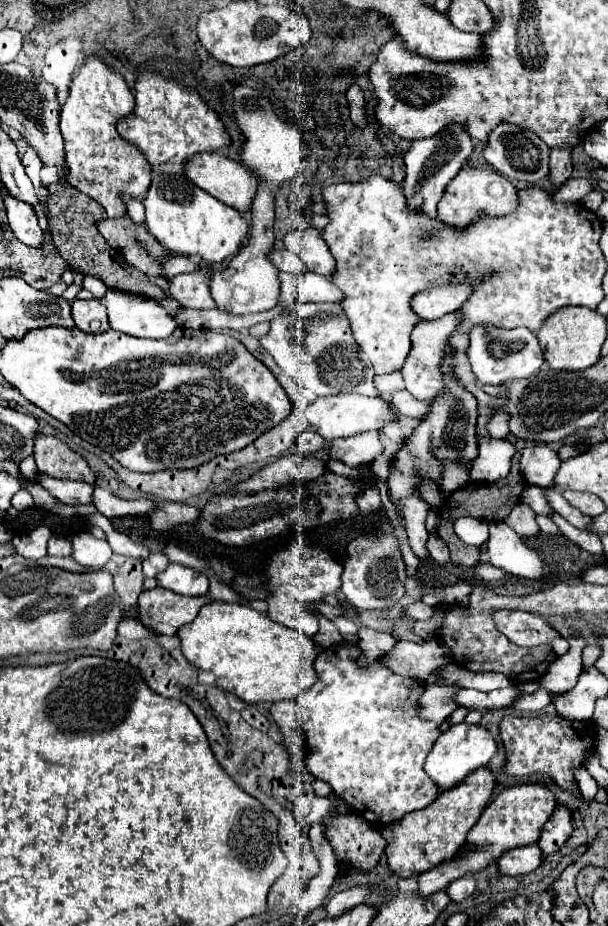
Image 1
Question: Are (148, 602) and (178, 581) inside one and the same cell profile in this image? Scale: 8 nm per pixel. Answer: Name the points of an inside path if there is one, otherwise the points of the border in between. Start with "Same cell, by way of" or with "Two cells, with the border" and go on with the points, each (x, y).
Two cells, with the border (157, 587), (165, 588), (166, 590), (170, 590), (170, 592), (175, 592), (176, 594), (182, 596), (207, 597)

